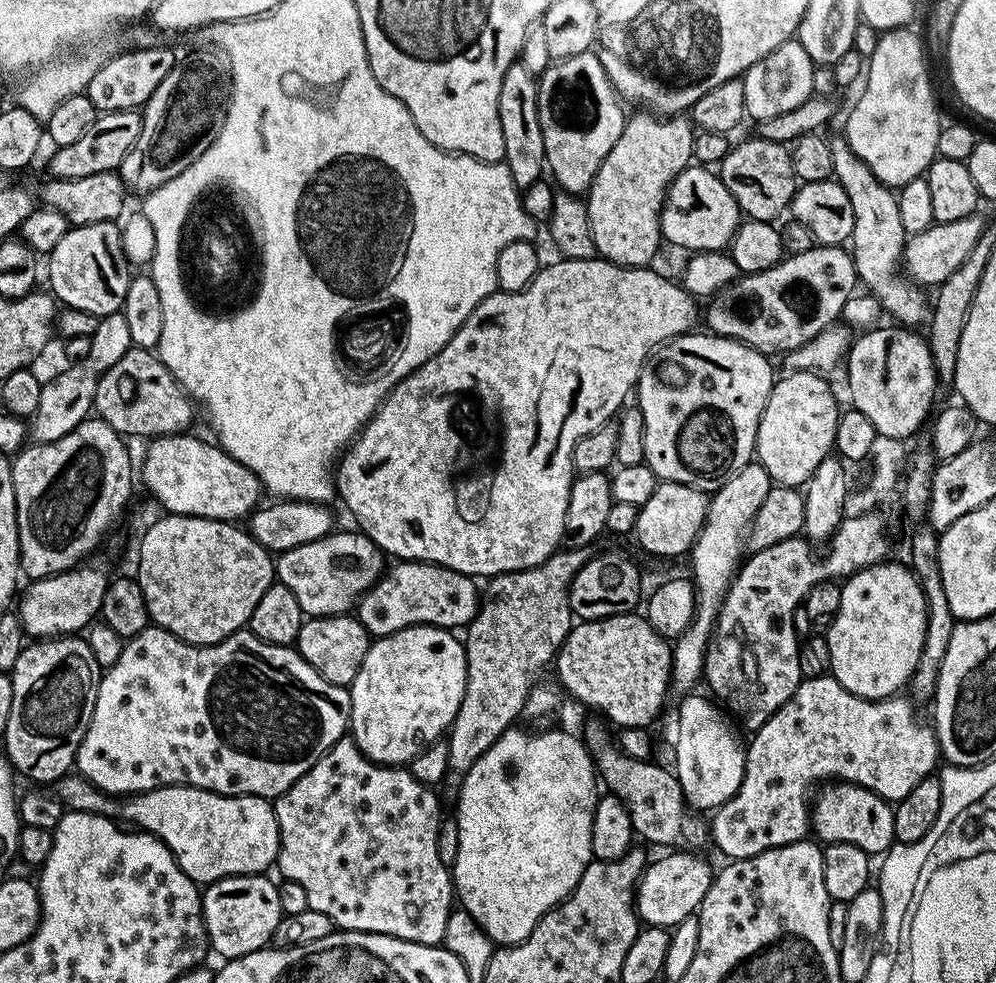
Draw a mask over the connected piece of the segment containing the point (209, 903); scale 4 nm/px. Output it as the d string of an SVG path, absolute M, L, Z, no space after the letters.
M264 874L228 876L225 880L216 880L203 889L202 910L204 911L204 925L208 931L208 942L211 951L224 956L225 961L237 960L239 956L259 952L260 949L267 948L273 943L282 913L276 884L268 881L268 878Z

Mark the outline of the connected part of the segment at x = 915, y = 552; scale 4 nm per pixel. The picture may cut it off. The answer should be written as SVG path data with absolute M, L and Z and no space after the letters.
M924 526L921 532L913 534L910 567L918 578L922 586L922 594L926 598L926 638L922 642L922 654L918 666L906 685L907 693L916 702L931 701L935 697L938 674L942 670L942 658L946 658L946 646L950 646L950 634L954 634L958 623L950 610L950 601L946 599L946 586L942 586L942 566L938 562L939 549L940 541L931 527Z

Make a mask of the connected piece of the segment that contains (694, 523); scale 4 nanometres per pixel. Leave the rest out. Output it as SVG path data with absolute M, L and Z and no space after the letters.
M665 480L657 483L654 494L640 505L634 540L652 556L680 556L691 553L692 544L708 517L710 496L705 489Z

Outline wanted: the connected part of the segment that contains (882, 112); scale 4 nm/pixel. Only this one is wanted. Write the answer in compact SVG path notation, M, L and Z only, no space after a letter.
M911 27L895 28L889 32L881 32L878 38L878 46L874 49L874 54L867 57L866 60L866 75L862 80L862 89L864 93L856 100L856 105L848 112L848 121L844 124L843 139L847 140L850 150L854 150L854 154L858 154L858 158L862 158L862 162L866 162L866 166L870 166L870 170L875 176L888 185L893 190L900 189L906 182L914 182L921 179L927 173L928 167L933 160L937 159L936 147L938 146L938 134L942 127L942 119L940 120L940 112L936 109L936 96L932 93L932 76L928 73L928 60L926 55L926 44L923 39L920 40L912 33Z

